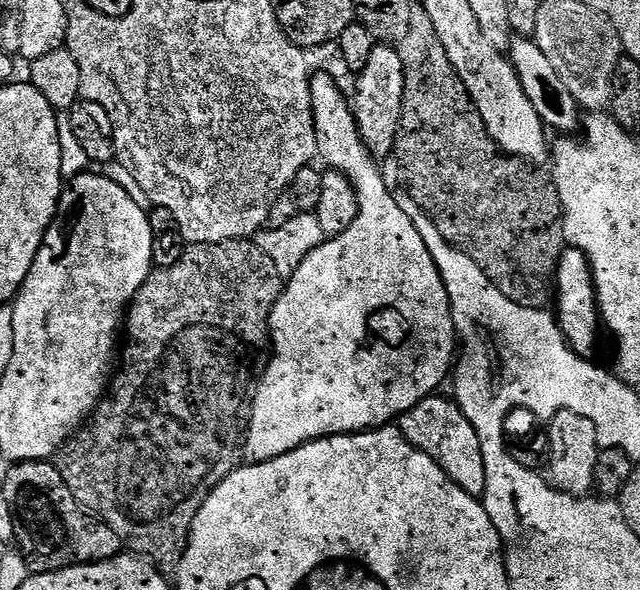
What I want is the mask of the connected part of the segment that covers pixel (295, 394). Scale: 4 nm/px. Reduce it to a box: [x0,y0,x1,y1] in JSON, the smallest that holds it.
[244,73,458,464]

